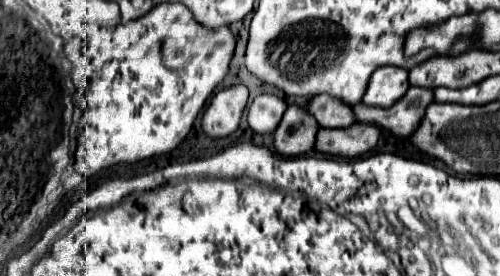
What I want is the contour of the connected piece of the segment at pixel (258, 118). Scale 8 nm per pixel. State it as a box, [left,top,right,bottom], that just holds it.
[247,94,287,134]

